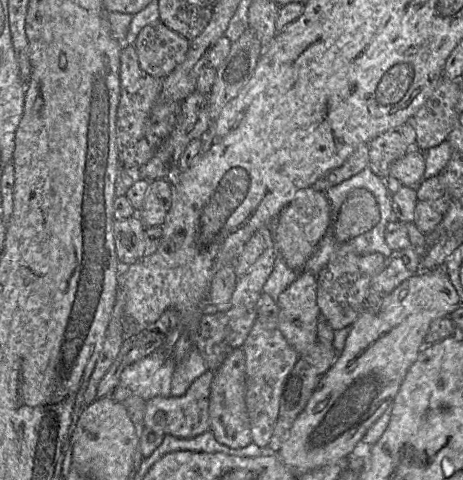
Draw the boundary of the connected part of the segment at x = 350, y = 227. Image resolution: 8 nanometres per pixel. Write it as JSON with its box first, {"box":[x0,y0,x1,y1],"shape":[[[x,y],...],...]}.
{"box":[333,188,380,243],"shape":[[[355,188],[333,219],[333,236],[338,243],[344,243],[370,230],[379,219],[380,210],[373,194],[365,188]]]}

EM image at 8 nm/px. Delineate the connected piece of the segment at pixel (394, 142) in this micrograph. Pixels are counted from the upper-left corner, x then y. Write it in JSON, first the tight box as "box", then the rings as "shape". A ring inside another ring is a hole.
{"box":[368,130,410,176],"shape":[[[388,130],[368,143],[368,167],[378,176],[389,176],[390,165],[401,158],[410,147],[399,130]]]}

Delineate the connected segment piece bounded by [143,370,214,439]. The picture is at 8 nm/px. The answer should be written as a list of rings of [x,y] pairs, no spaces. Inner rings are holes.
[[[208,370],[199,376],[181,396],[155,396],[146,400],[143,424],[156,433],[165,433],[178,438],[193,438],[209,430],[208,404],[214,371]]]

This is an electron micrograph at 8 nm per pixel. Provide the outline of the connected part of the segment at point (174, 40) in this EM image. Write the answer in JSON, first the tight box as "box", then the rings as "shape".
{"box":[134,21,190,79],"shape":[[[157,21],[140,31],[134,46],[141,69],[165,79],[184,60],[190,41]]]}

